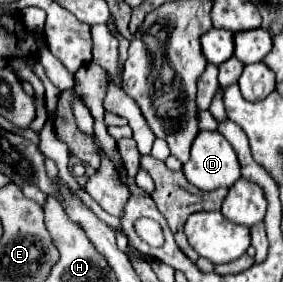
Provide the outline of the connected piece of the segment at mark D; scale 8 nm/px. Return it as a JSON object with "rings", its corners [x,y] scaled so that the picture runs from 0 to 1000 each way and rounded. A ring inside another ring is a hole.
{"rings":[[[710,461],[696,475],[696,489],[675,518],[675,560],[668,560],[668,574],[647,582],[647,610],[654,610],[661,638],[710,674],[767,674],[781,660],[816,667],[816,652],[830,652],[830,638],[852,631],[837,546],[816,525],[816,511],[774,468],[731,468],[731,461]]]}

